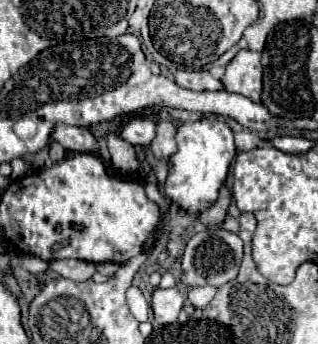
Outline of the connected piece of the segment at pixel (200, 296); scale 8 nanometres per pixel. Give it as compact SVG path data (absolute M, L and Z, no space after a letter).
M193 287L189 289L187 297L195 309L203 309L215 295L215 287Z

